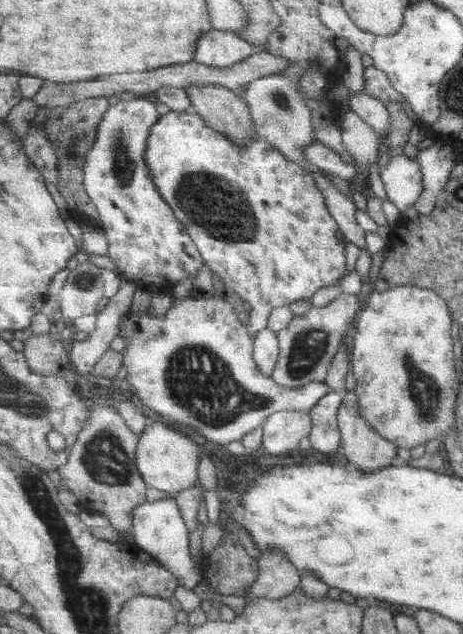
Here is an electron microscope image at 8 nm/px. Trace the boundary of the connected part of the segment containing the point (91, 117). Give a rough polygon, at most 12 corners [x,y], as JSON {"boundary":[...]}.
{"boundary":[[106,97],[55,108],[46,131],[75,221],[103,227],[85,186]]}

